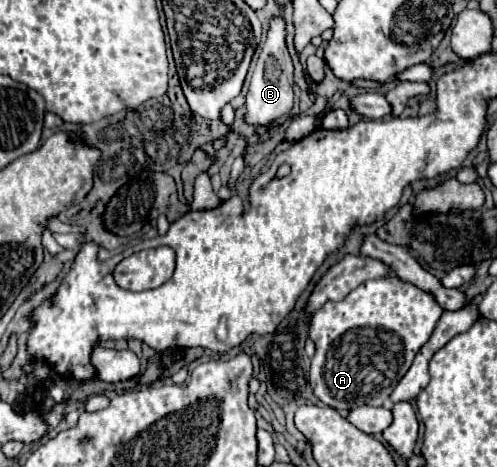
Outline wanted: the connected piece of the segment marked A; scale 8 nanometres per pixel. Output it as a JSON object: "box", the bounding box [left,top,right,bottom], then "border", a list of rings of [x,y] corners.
{"box":[310,273,444,409],"border":[[[396,273],[380,279],[370,279],[356,287],[342,301],[326,301],[314,315],[310,337],[316,343],[316,355],[310,367],[310,385],[314,395],[332,409],[354,409],[358,405],[380,407],[388,401],[398,381],[410,369],[420,347],[430,339],[444,309],[438,307],[432,293],[402,281]]]}

